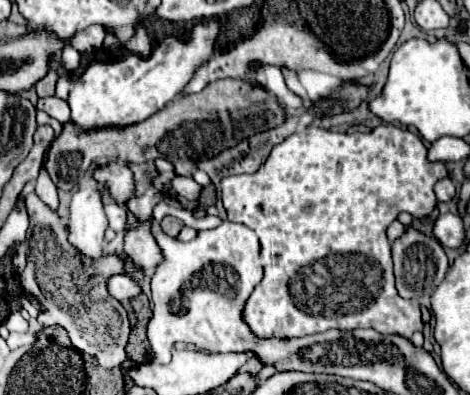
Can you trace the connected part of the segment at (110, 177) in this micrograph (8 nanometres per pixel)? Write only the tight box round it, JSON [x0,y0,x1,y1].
[95,163,133,207]

